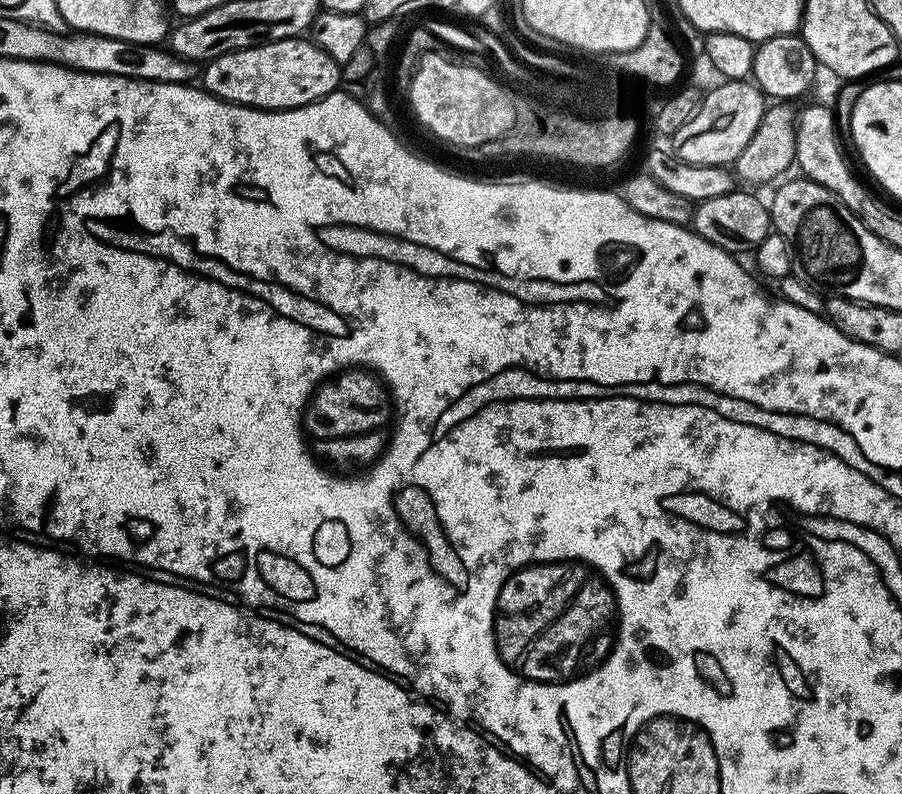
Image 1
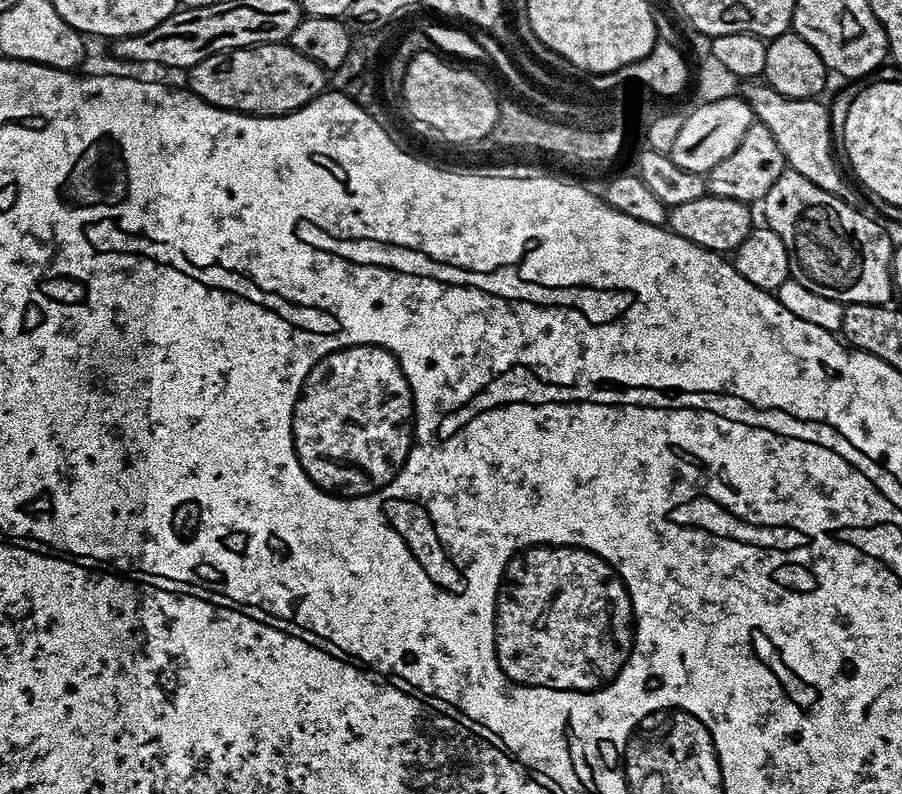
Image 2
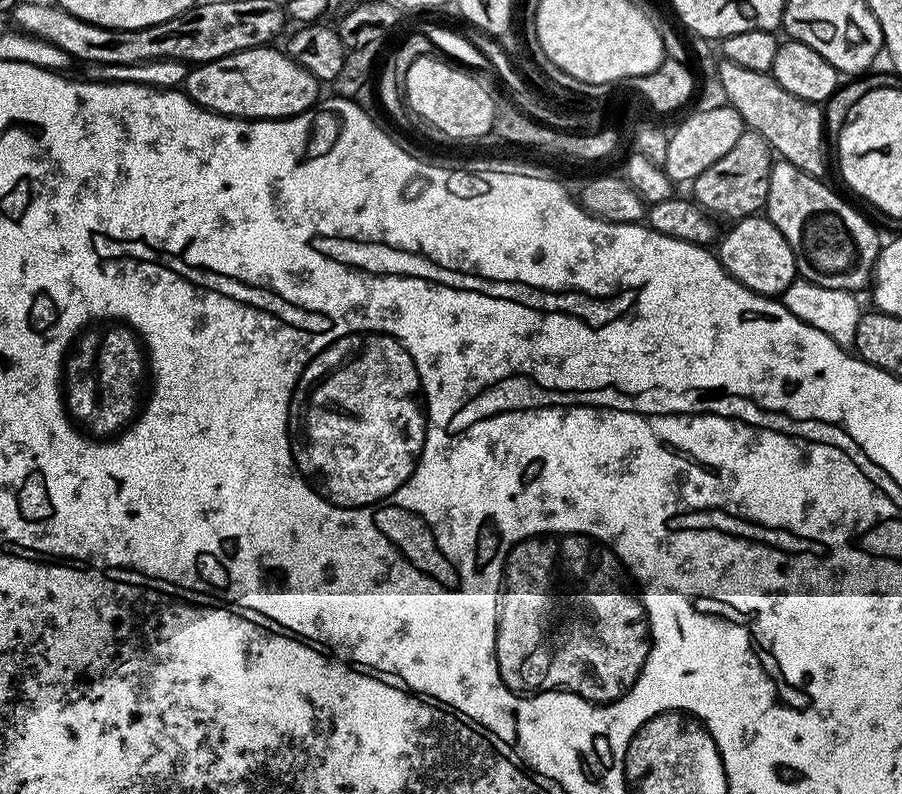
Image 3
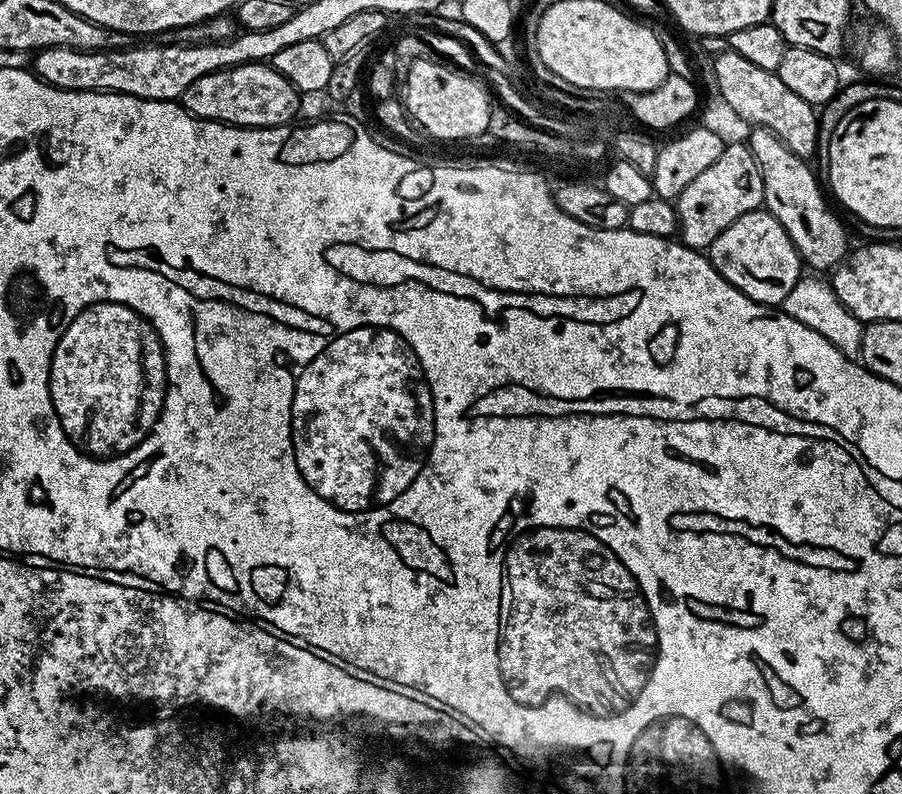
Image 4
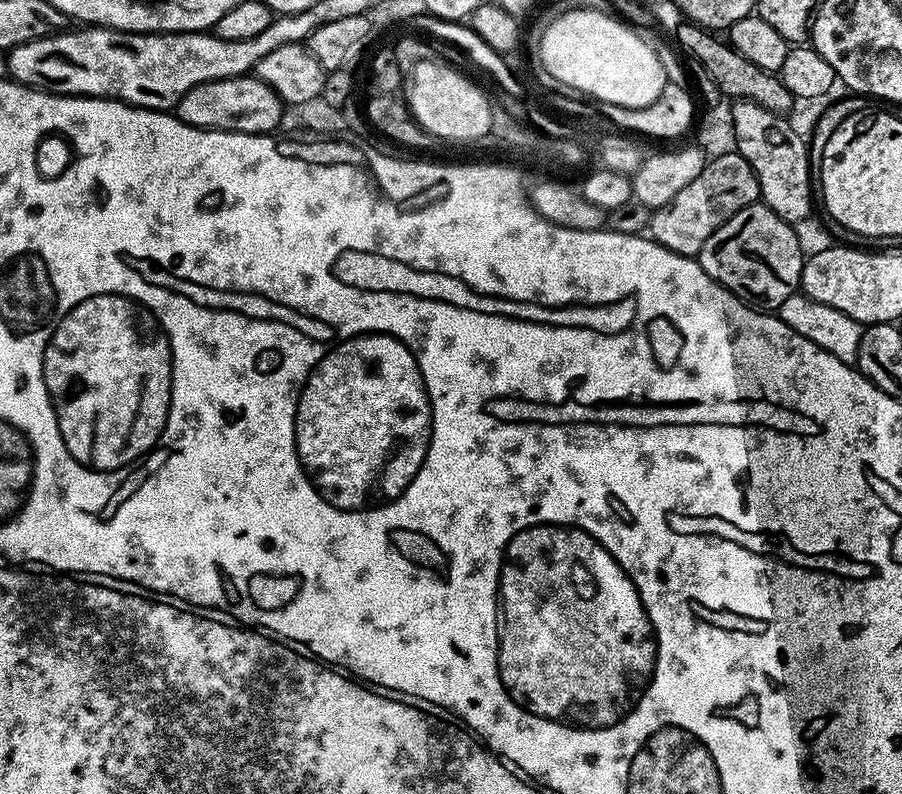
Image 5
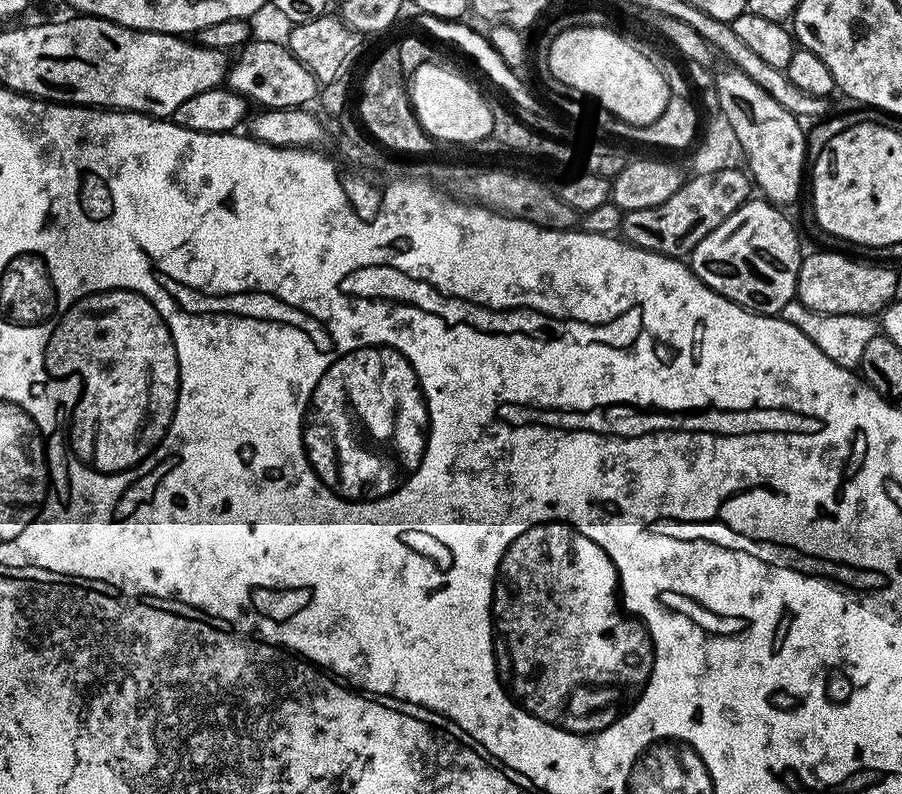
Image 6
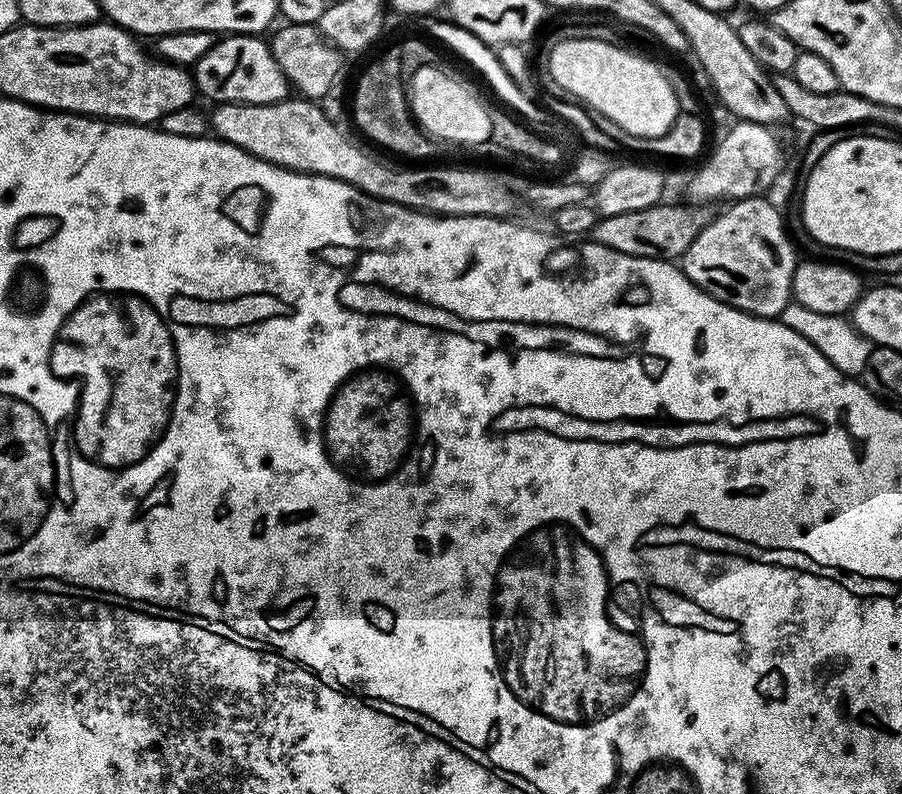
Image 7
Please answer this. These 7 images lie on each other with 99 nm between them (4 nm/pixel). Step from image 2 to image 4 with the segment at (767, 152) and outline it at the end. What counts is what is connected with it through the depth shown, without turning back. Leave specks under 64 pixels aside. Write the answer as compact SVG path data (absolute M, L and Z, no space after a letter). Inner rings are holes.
M747 143L725 144L722 154L711 166L702 170L686 190L677 196L674 205L679 220L679 239L687 248L706 250L742 214L757 211L764 202L764 183L758 162Z

